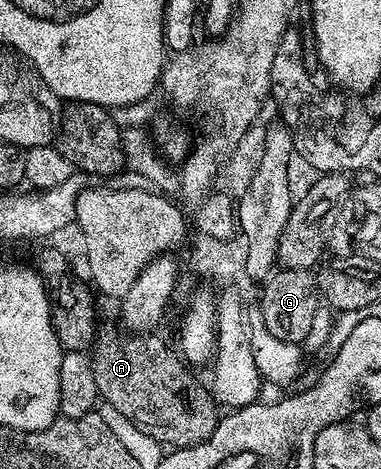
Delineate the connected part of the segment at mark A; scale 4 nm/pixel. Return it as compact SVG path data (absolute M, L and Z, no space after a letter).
M108 331L99 336L94 344L92 355L92 368L94 369L94 381L98 381L100 399L107 406L118 409L122 417L130 417L142 433L154 437L165 448L193 447L202 441L206 441L214 433L218 422L218 404L213 399L211 390L204 387L191 375L189 364L175 350L172 351L160 339L156 337L133 337L131 334L119 335L116 331Z

